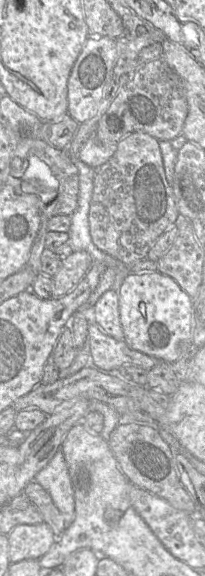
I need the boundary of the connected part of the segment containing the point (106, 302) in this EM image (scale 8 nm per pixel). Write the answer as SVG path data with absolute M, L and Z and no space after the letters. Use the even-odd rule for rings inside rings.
M115 289L106 291L95 303L94 310L95 321L103 331L116 340L124 340L118 292Z

